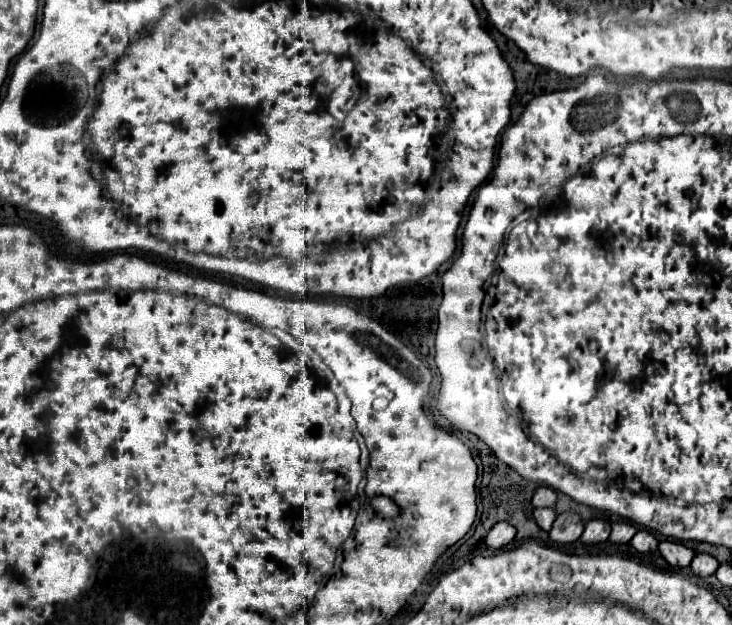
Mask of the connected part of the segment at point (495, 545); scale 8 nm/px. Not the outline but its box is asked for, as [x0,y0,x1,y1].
[486,522,516,550]

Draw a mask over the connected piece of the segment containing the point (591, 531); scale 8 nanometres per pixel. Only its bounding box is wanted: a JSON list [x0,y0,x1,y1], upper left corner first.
[582,520,610,544]

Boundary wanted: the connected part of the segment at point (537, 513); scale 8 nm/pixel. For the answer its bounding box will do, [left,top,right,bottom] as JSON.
[534,508,556,532]

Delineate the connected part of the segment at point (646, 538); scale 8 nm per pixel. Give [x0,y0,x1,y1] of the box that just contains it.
[630,530,658,552]

